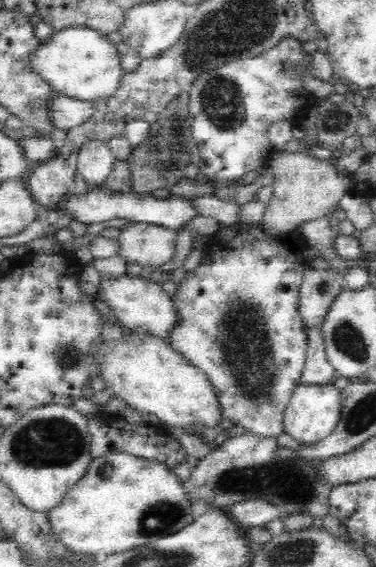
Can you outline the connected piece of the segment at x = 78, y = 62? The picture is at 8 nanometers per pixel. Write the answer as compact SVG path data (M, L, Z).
M68 27L54 30L46 40L36 40L37 44L21 58L21 70L26 75L38 79L53 94L64 95L85 101L98 96L108 96L123 72L114 45L105 35L86 27Z

